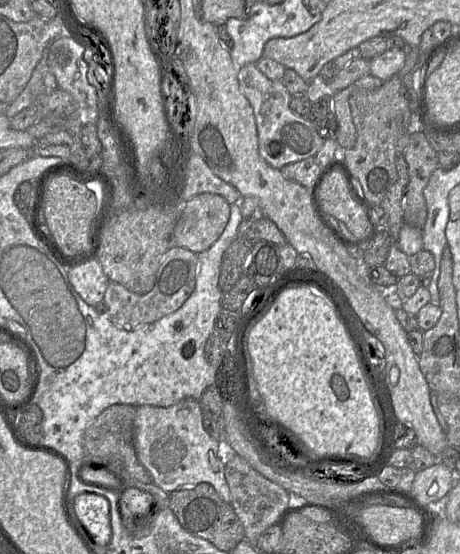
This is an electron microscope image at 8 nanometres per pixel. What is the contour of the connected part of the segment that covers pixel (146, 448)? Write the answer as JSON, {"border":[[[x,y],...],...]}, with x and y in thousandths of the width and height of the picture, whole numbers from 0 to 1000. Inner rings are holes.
{"border":[[[402,718],[367,735],[298,735],[291,755],[291,805],[300,829],[328,856],[333,872],[361,890],[374,890],[400,877],[452,872],[489,908],[502,908],[500,883],[487,854],[487,809],[493,810],[493,801],[446,774],[430,722]]]}

